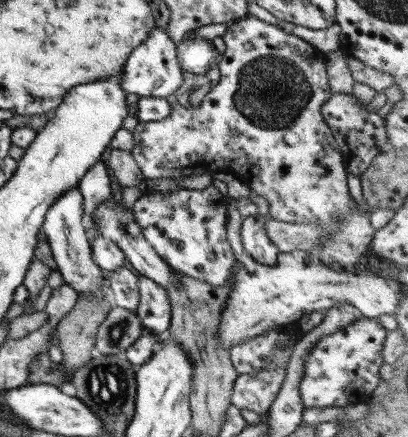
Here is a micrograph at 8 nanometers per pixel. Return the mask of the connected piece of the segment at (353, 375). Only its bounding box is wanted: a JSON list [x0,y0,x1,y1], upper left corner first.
[298,316,386,409]

